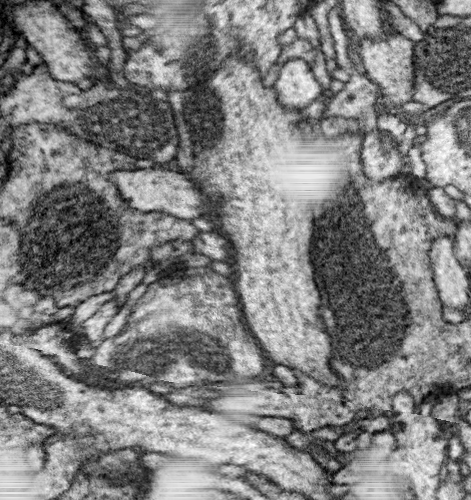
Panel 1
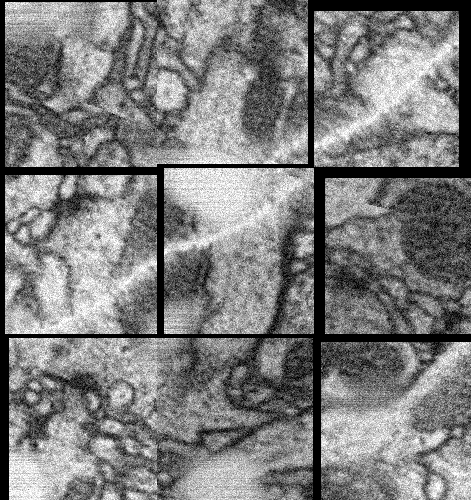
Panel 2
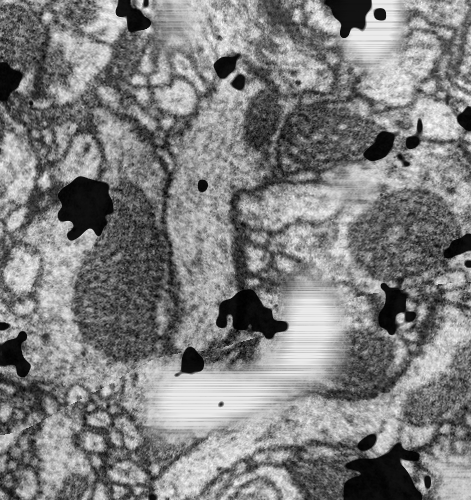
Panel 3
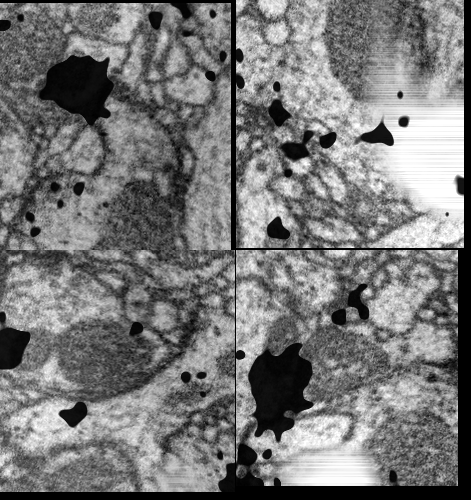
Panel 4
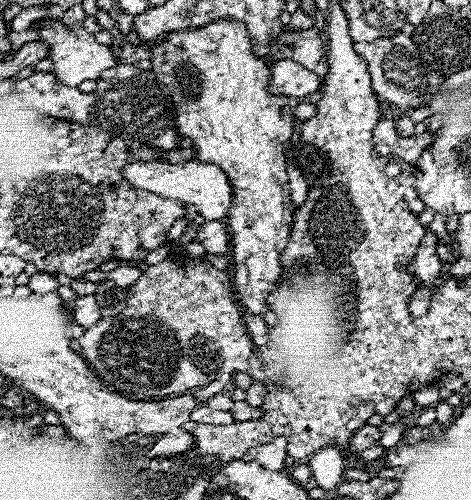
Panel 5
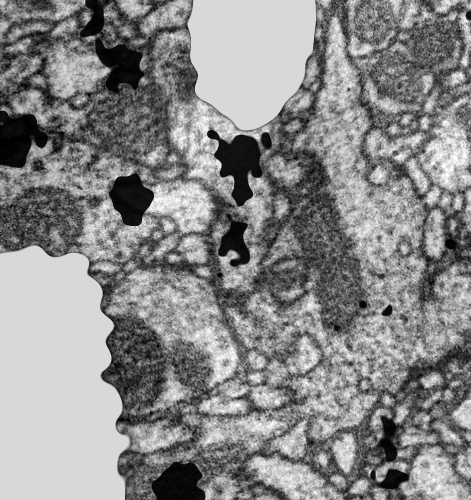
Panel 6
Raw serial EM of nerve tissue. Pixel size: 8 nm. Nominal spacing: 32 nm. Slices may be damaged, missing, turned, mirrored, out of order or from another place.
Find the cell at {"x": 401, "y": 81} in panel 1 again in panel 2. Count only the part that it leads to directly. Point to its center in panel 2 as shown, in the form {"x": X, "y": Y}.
{"x": 84, "y": 68}

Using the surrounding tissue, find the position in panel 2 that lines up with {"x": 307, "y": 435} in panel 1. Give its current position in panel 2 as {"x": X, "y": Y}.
{"x": 191, "y": 448}

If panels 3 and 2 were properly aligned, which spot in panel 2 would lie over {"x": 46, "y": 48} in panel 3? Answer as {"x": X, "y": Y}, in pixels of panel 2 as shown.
{"x": 59, "y": 64}

